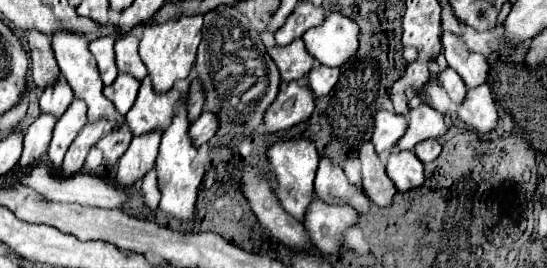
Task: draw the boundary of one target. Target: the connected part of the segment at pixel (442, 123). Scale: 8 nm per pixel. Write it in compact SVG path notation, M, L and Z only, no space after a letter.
M428 104L412 108L408 114L406 134L396 142L398 150L414 150L414 146L428 138L438 138L448 130L448 116L436 112Z

